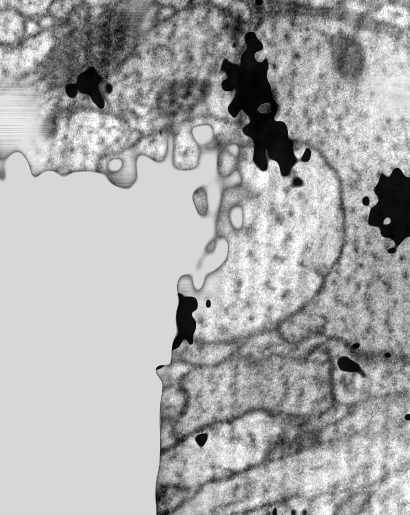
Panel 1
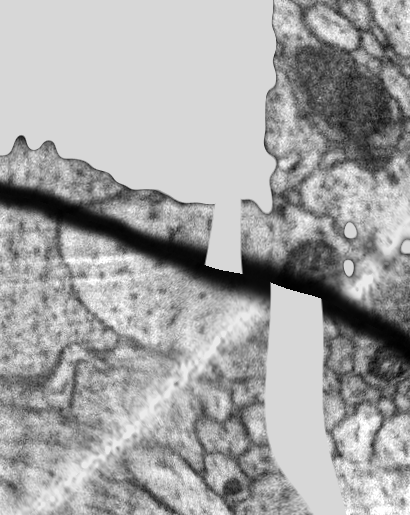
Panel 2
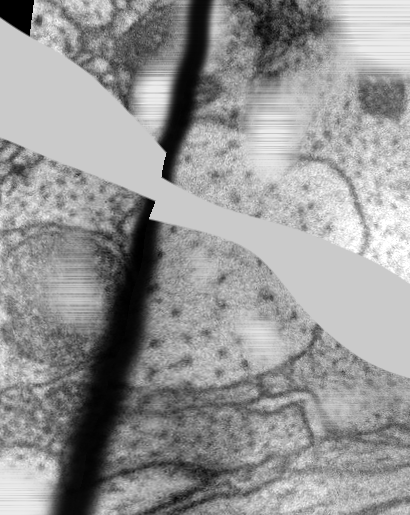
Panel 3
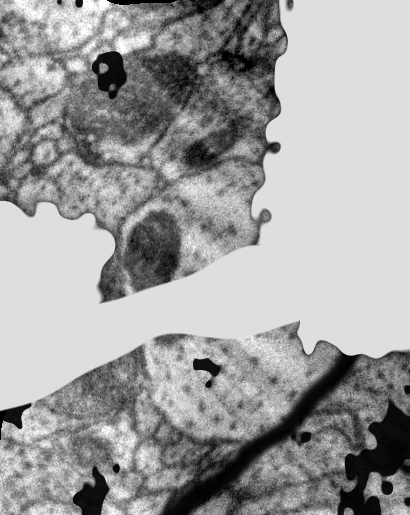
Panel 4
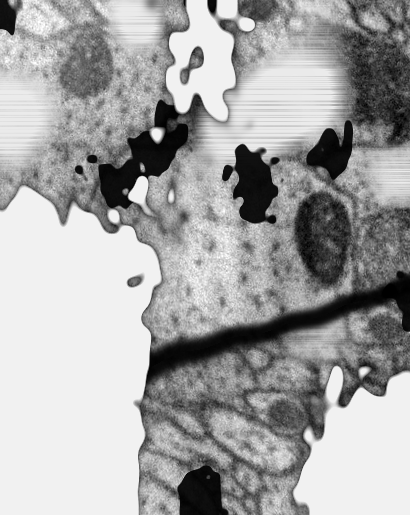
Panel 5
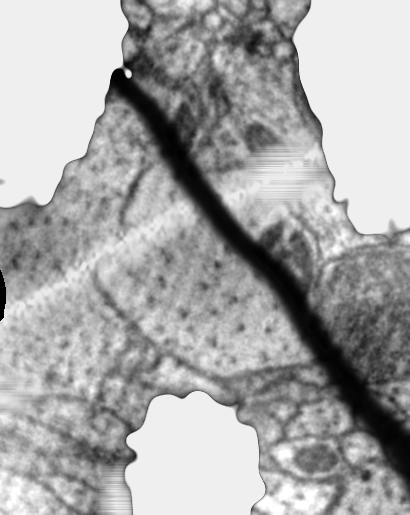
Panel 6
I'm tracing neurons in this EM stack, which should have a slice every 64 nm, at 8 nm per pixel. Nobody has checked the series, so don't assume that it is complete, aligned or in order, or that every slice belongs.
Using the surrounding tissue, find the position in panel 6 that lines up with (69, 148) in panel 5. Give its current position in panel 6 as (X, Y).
(100, 148)

